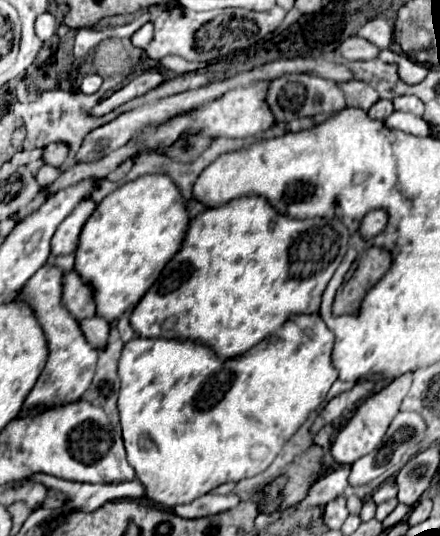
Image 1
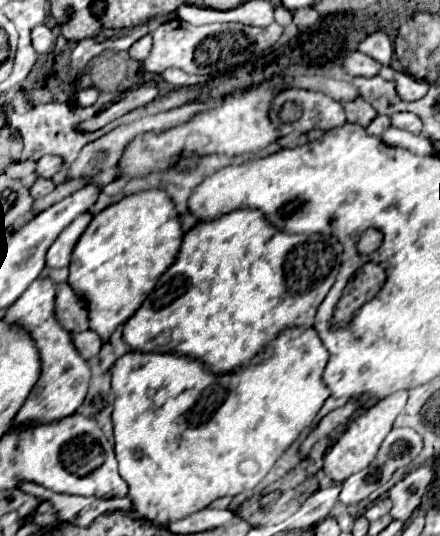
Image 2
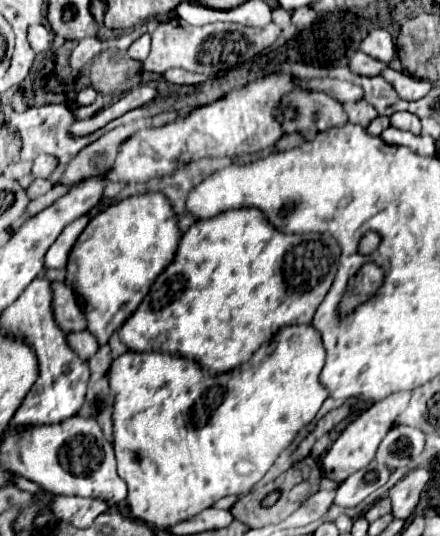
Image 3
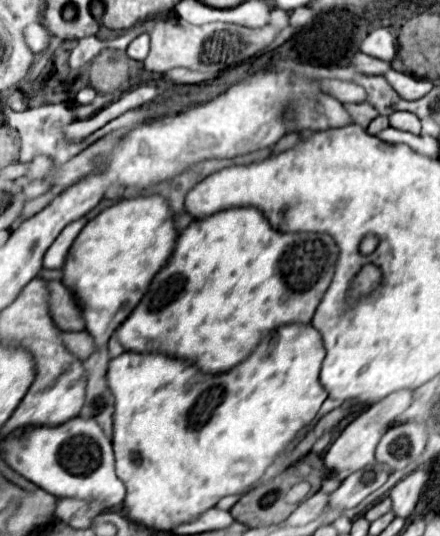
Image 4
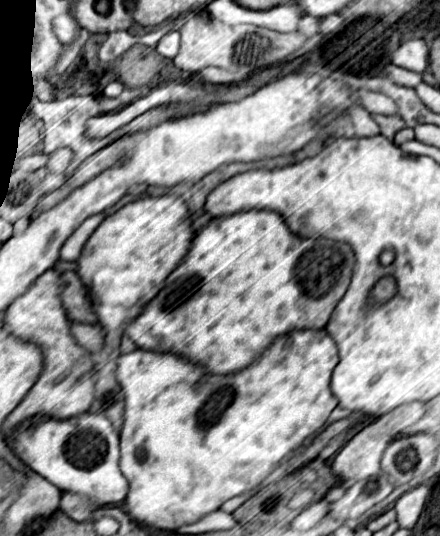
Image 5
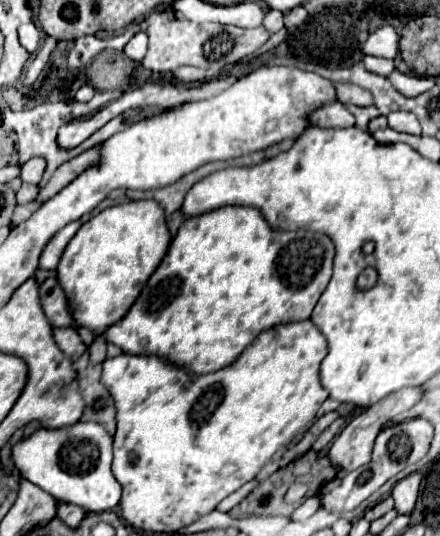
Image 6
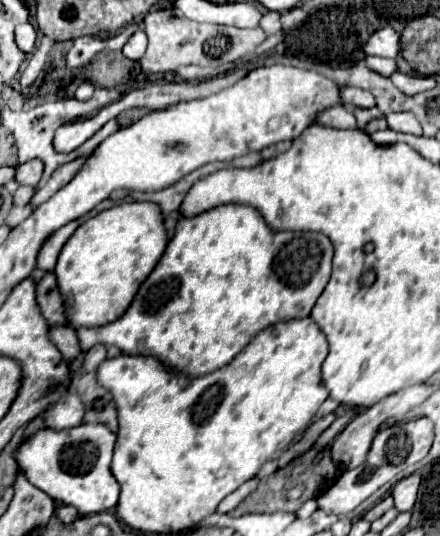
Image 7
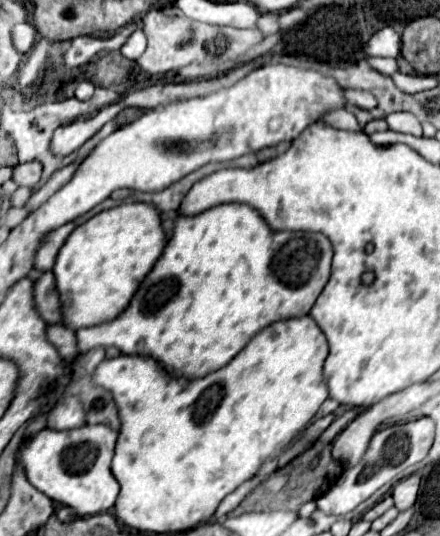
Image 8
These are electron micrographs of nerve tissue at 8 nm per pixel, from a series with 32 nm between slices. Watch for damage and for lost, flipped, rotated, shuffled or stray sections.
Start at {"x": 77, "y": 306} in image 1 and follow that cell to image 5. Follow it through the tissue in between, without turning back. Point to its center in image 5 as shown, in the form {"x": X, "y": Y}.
{"x": 76, "y": 300}

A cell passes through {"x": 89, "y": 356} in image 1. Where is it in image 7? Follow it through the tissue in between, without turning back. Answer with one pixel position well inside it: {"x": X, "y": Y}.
{"x": 18, "y": 331}

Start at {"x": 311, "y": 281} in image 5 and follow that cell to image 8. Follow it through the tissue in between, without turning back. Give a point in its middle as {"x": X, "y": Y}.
{"x": 224, "y": 276}

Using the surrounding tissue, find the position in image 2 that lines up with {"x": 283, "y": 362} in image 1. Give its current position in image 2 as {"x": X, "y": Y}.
{"x": 278, "y": 377}

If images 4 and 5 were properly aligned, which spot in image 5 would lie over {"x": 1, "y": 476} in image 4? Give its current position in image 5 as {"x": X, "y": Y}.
{"x": 7, "y": 465}

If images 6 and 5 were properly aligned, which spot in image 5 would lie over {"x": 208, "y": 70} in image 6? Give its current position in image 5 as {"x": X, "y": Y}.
{"x": 238, "y": 72}

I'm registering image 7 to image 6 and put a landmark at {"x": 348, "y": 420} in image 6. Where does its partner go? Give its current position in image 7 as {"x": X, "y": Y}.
{"x": 348, "y": 420}

